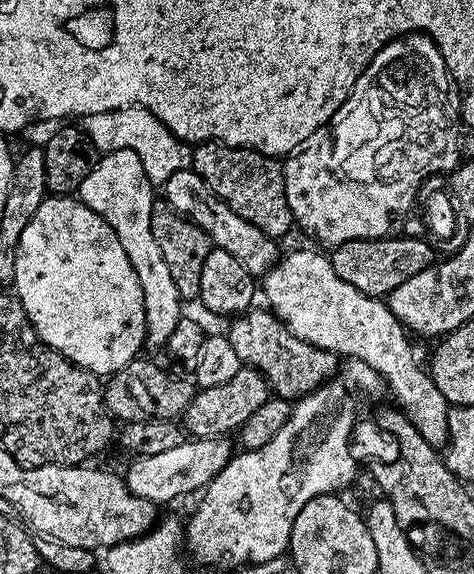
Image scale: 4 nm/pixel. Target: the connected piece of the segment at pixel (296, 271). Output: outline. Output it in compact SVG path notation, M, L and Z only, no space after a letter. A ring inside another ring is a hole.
M307 248L288 256L286 253L262 277L261 292L267 295L266 303L292 332L340 357L368 364L383 379L389 392L395 395L394 403L399 410L406 414L430 445L441 448L450 441L448 414L451 406L424 367L422 370L417 364L405 327L382 299L367 296L356 286L342 281L326 255L310 252Z

